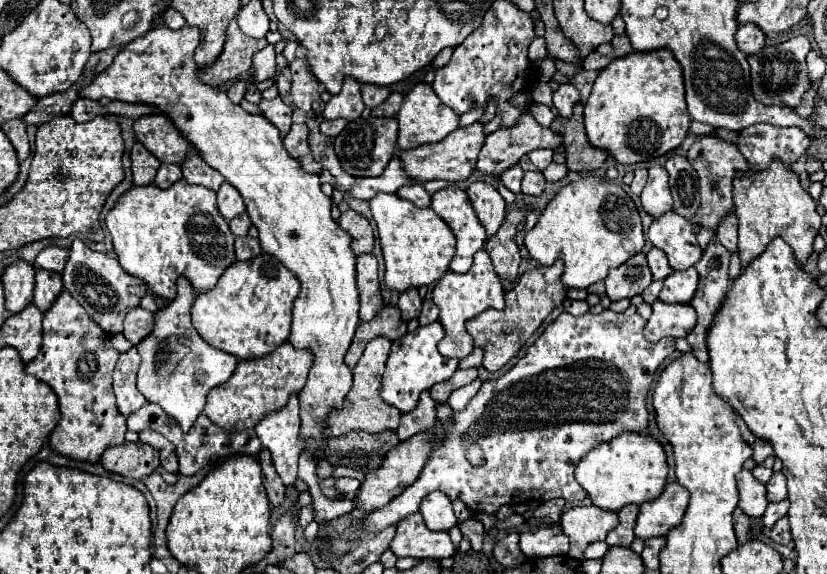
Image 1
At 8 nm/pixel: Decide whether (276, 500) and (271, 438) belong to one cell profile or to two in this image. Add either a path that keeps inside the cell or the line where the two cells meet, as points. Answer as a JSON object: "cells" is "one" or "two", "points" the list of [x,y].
{"cells":"two","points":[[262,448],[268,450],[271,454],[273,465],[286,487]]}

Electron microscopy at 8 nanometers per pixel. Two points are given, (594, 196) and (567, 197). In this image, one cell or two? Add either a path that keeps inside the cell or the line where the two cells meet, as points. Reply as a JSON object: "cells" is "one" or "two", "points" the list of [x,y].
{"cells":"one","points":[[577,198]]}

